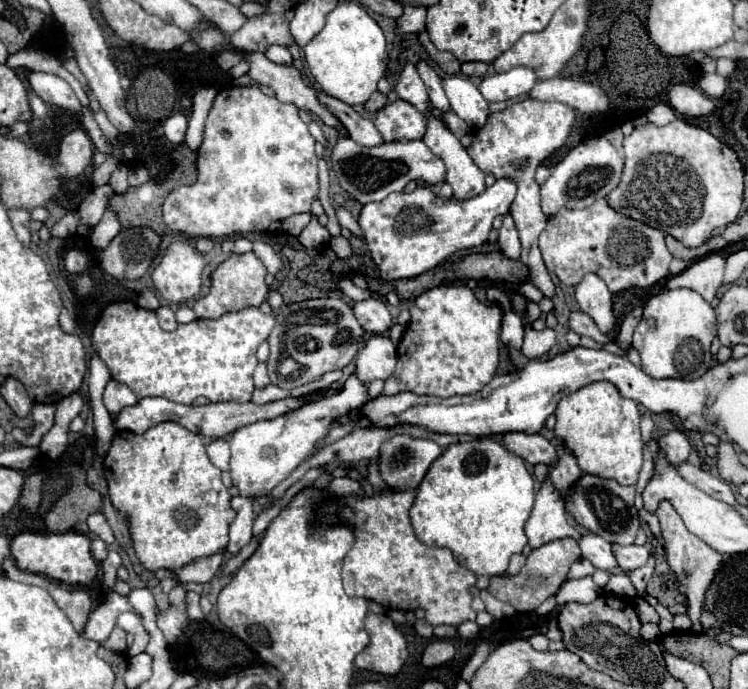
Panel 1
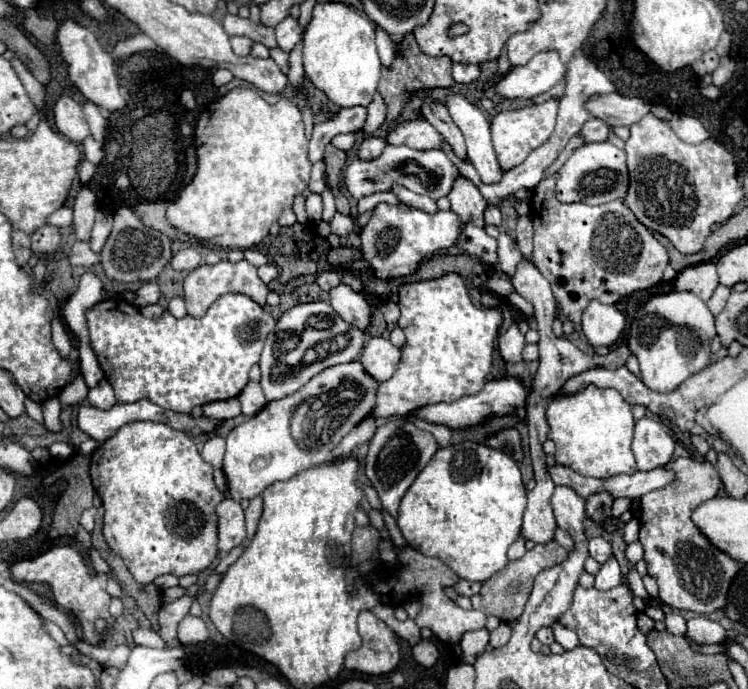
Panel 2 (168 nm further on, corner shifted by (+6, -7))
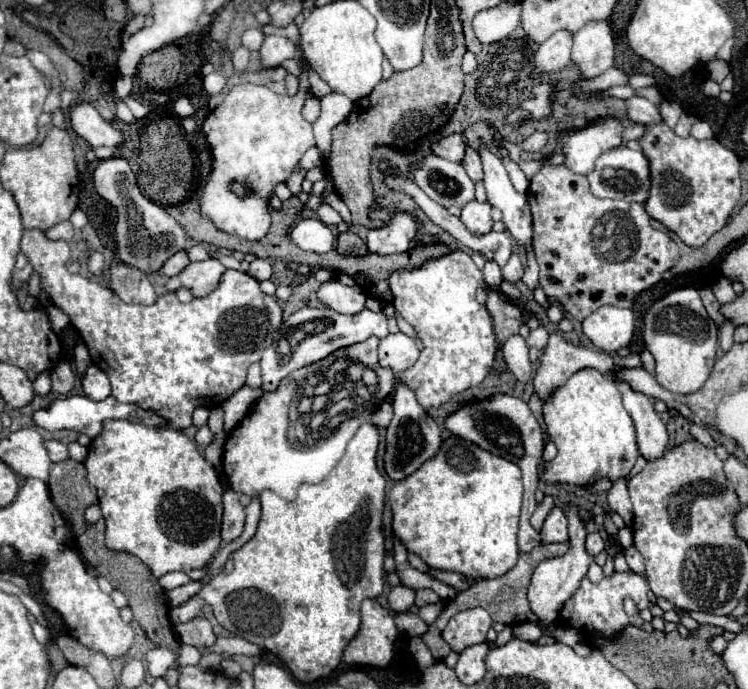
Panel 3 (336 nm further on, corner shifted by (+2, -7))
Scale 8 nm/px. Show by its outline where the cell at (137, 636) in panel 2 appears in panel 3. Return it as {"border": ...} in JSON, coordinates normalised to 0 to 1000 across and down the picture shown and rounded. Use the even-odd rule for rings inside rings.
{"border":[[[258,897],[250,906],[237,906],[234,923],[242,935],[258,935],[263,940],[287,935],[287,917],[277,897]]]}

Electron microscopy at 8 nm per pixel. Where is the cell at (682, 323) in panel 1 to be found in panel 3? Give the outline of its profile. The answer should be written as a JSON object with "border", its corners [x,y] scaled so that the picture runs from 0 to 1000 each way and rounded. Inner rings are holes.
{"border":[[[908,418],[878,435],[860,464],[860,496],[876,520],[876,552],[894,569],[924,572],[934,566],[956,528],[959,473],[943,453],[929,418]]]}

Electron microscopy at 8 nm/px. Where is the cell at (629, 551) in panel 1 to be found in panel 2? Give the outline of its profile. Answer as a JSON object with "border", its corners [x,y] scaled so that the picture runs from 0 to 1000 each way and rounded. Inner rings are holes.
{"border":[[[798,778],[798,781],[790,781],[790,784],[787,784],[787,804],[790,804],[801,819],[806,819],[806,816],[820,804],[820,798],[817,798],[817,790],[814,790],[809,781]]]}

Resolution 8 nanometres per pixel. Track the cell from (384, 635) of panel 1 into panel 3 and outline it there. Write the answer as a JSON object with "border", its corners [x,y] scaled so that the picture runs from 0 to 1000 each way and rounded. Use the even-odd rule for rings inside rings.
{"border":[[[488,871],[483,877],[483,914],[475,929],[467,932],[459,949],[459,961],[467,967],[483,964],[483,967],[501,967],[501,970],[517,970],[525,958],[525,943],[528,943],[528,929],[533,917],[528,909],[528,900],[520,894],[520,885],[509,882],[504,871]]]}

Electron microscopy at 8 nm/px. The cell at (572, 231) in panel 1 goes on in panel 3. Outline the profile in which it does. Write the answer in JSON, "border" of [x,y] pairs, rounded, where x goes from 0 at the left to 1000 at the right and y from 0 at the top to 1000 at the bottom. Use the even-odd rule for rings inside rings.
{"border":[[[726,241],[710,261],[707,299],[713,308],[713,360],[723,392],[721,412],[731,430],[742,433],[753,450],[779,467],[798,447],[817,441],[828,447],[844,447],[854,424],[878,412],[892,392],[908,377],[905,354],[886,337],[870,328],[868,311],[857,296],[841,296],[833,290],[798,290],[785,276],[782,255],[763,250],[758,241]]]}

